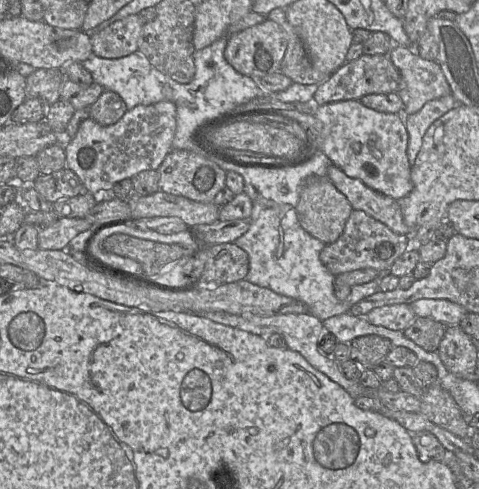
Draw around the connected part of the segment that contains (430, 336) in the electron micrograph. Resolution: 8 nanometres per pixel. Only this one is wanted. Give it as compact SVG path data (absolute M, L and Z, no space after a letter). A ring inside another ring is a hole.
M416 317L404 335L428 352L437 352L447 325L428 317Z

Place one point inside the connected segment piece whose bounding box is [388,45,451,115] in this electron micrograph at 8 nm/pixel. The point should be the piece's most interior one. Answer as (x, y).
(423, 80)

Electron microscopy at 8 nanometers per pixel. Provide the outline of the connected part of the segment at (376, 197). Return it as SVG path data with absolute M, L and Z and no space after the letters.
M331 164L327 169L327 177L334 186L347 198L353 210L364 211L367 215L386 225L391 231L405 236L411 236L414 230L410 229L404 222L400 201L377 192L361 180L350 178L341 169Z

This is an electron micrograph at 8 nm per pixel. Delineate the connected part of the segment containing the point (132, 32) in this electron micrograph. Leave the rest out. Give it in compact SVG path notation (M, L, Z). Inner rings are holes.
M132 14L92 34L90 42L93 54L116 59L138 51L143 25L140 16Z

